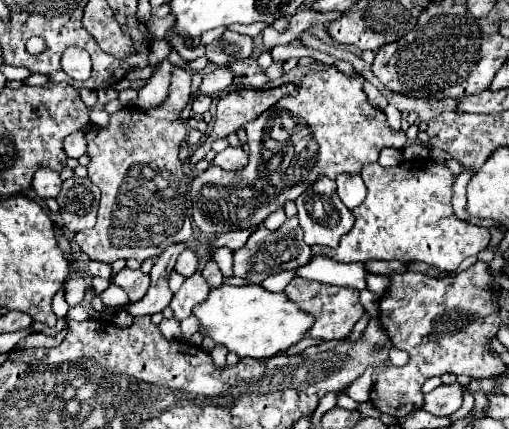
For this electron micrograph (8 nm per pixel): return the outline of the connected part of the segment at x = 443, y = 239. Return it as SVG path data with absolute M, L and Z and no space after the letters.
M430 159L402 163L396 167L382 167L378 163L362 165L360 177L368 189L362 205L352 209L356 223L350 233L340 239L338 249L315 245L312 257L326 257L338 263L398 259L402 263L424 261L442 271L456 271L456 267L470 255L478 255L490 241L490 229L460 221L450 205L452 173Z

